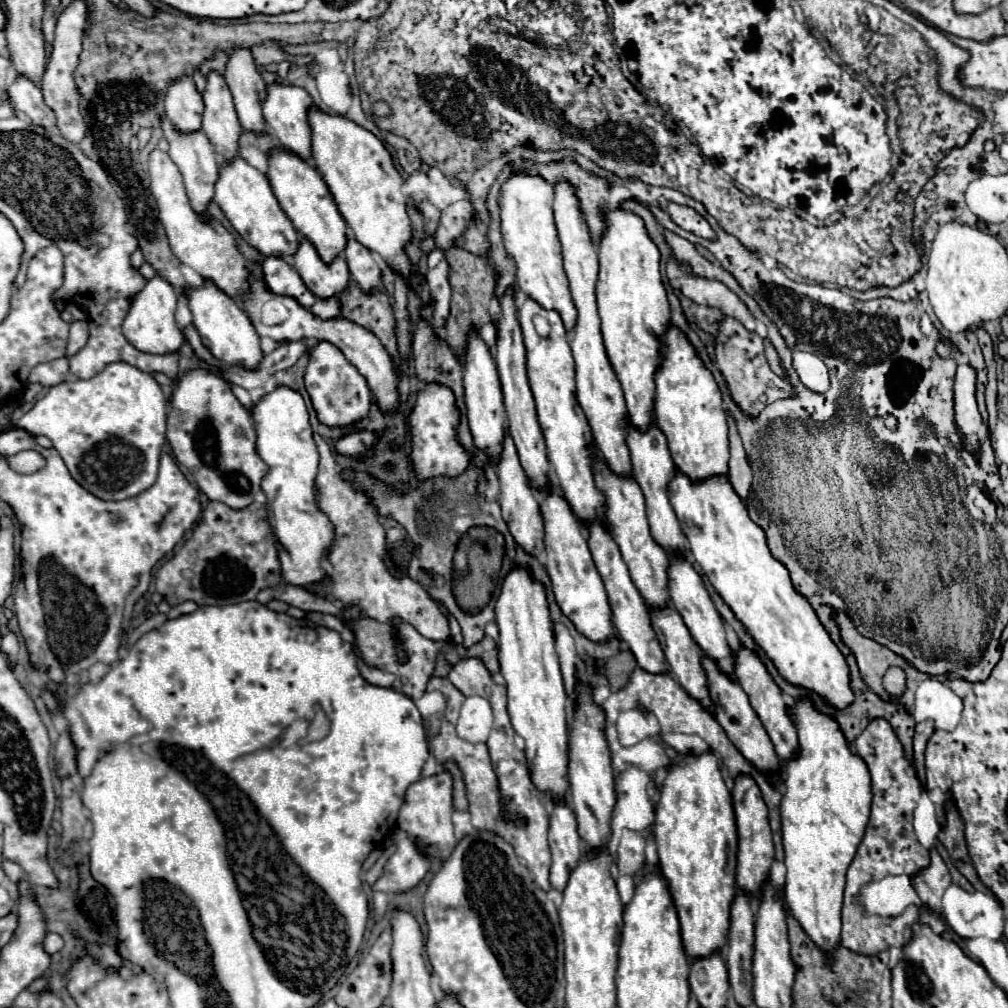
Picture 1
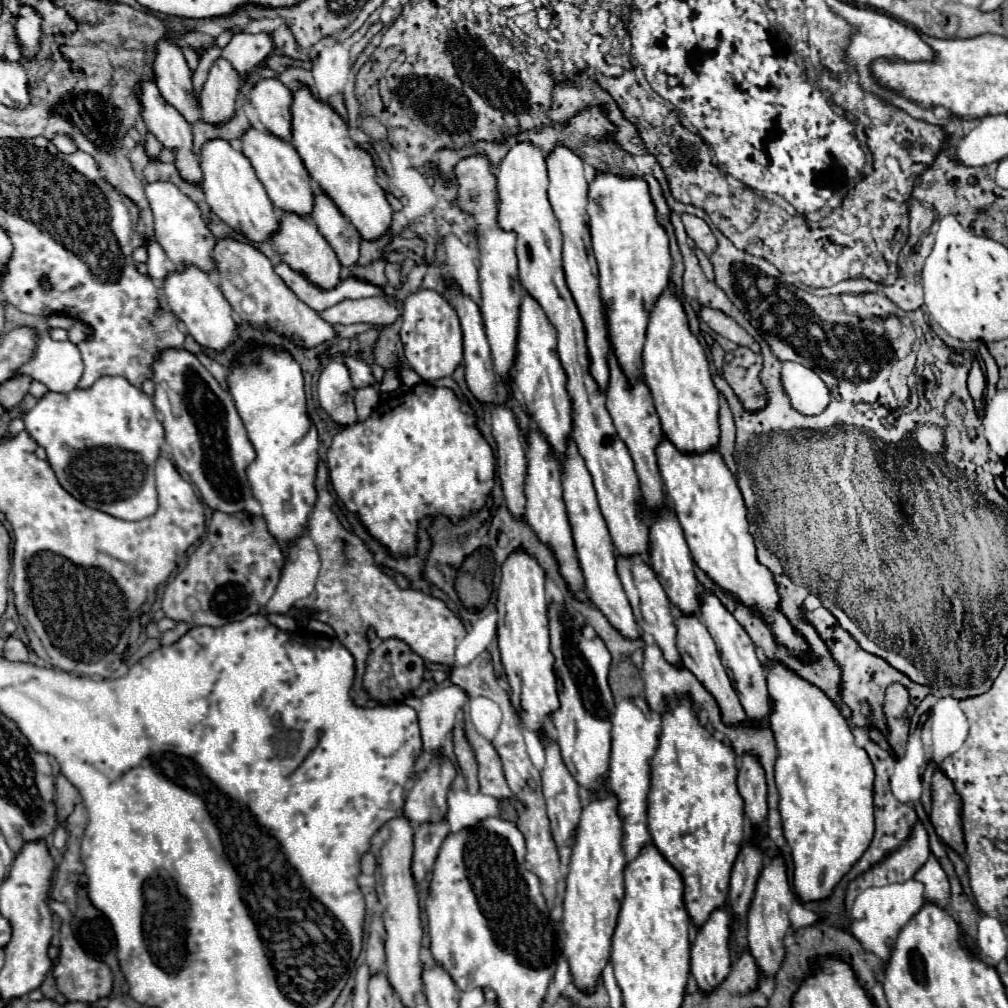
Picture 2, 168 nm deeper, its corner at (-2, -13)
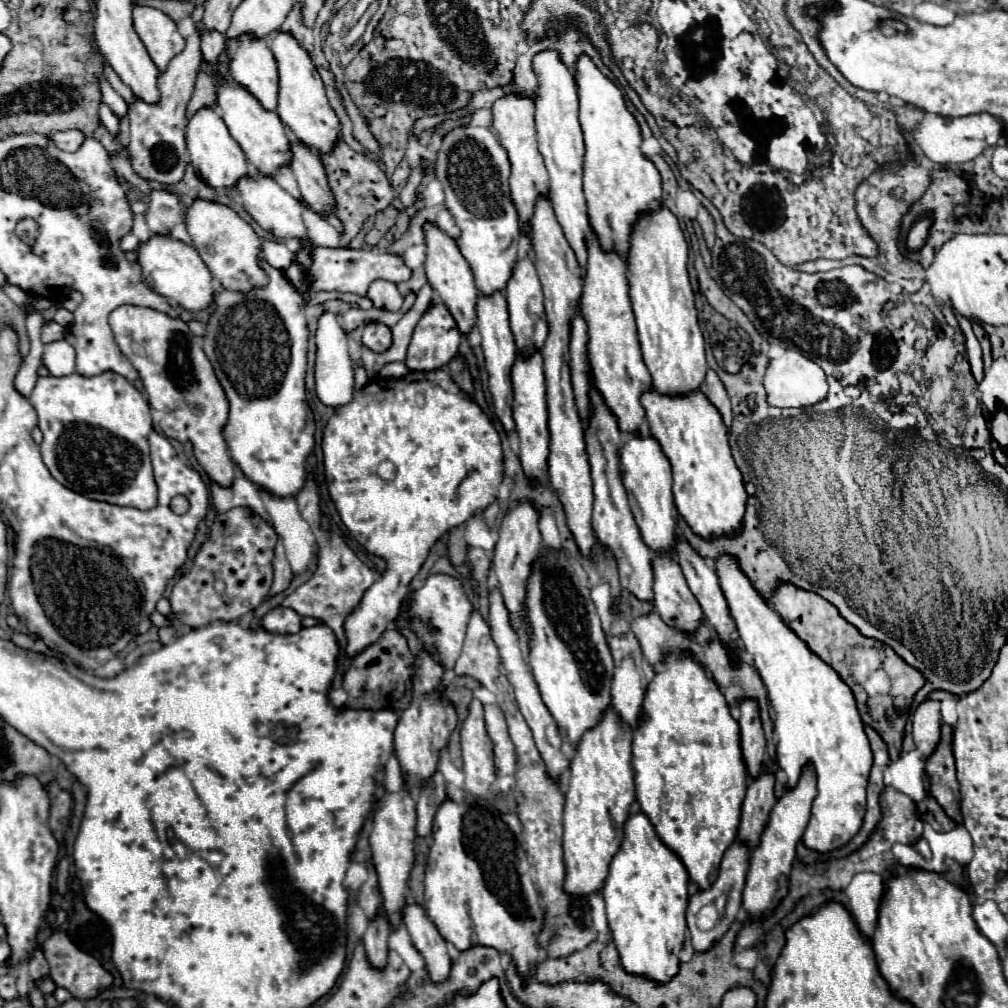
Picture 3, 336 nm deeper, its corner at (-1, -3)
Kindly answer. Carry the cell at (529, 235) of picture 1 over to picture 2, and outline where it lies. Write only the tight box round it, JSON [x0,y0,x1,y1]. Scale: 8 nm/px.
[496,144,648,556]

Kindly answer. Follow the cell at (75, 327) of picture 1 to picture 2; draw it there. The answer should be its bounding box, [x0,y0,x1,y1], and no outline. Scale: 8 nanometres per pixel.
[68,322,90,344]

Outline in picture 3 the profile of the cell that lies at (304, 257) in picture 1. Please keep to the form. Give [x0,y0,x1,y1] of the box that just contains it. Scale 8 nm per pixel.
[233,176,307,238]

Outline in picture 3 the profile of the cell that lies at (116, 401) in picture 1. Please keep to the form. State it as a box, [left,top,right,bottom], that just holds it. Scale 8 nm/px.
[29,372,157,510]

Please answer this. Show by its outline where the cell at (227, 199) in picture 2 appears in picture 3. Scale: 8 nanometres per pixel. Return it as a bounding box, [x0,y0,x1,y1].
[187,108,247,188]

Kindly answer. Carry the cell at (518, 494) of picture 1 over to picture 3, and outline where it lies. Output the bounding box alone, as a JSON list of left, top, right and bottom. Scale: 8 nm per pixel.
[475,292,517,434]

